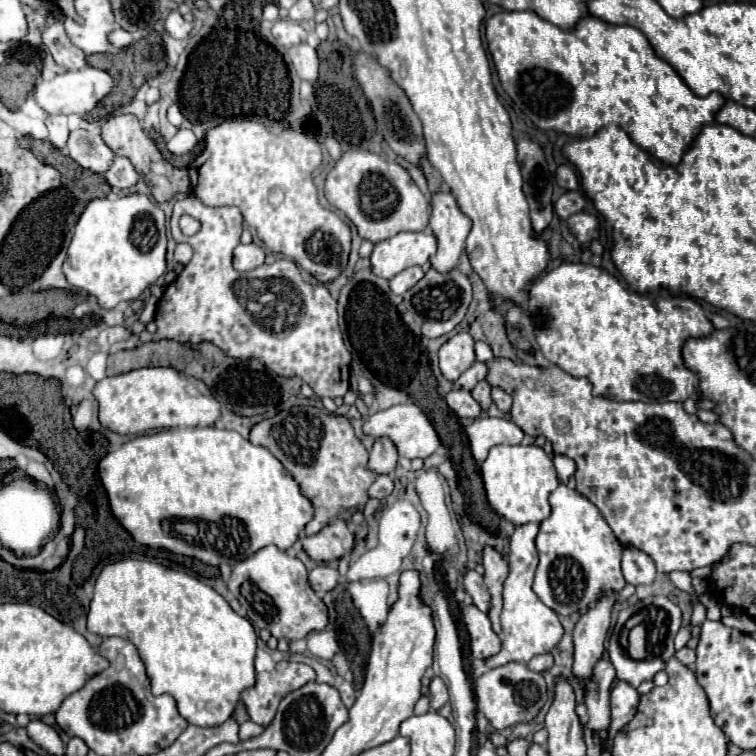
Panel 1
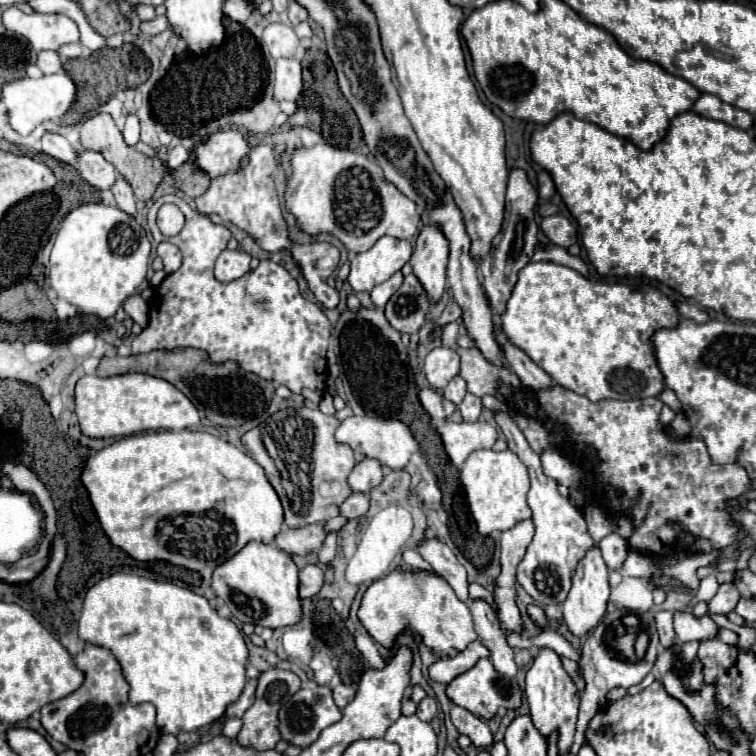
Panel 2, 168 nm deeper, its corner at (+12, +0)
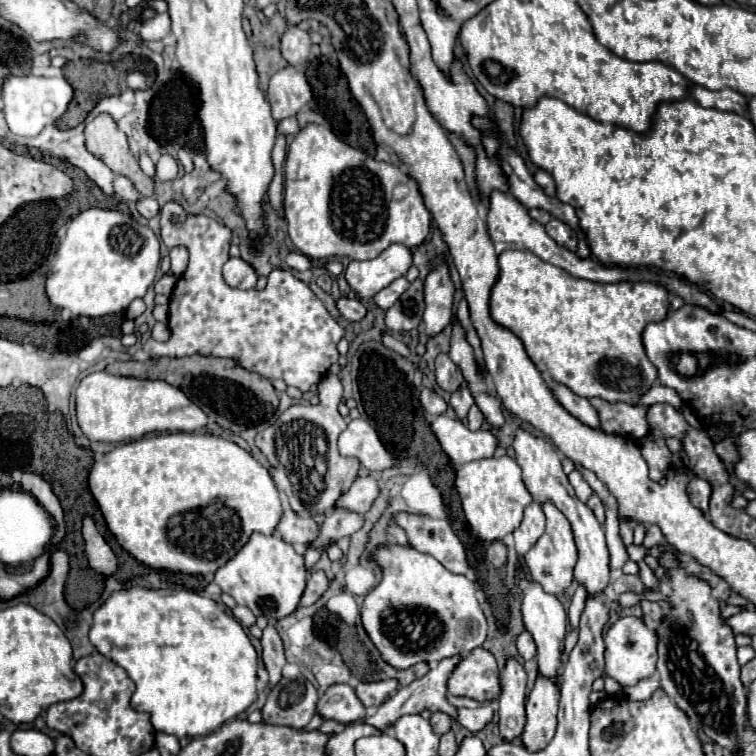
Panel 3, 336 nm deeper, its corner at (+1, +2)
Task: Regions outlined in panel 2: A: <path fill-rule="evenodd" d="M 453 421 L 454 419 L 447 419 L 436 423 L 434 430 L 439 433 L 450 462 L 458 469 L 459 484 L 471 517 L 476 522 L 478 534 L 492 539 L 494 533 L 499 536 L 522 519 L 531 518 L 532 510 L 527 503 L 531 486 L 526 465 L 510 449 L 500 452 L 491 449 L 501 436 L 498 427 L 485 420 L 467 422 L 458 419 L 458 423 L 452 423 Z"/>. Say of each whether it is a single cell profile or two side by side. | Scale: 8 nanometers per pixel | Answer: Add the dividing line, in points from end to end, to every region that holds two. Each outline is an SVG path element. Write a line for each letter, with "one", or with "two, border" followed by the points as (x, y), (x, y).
A: two, border (490, 449), (479, 448), (475, 450), (458, 469)

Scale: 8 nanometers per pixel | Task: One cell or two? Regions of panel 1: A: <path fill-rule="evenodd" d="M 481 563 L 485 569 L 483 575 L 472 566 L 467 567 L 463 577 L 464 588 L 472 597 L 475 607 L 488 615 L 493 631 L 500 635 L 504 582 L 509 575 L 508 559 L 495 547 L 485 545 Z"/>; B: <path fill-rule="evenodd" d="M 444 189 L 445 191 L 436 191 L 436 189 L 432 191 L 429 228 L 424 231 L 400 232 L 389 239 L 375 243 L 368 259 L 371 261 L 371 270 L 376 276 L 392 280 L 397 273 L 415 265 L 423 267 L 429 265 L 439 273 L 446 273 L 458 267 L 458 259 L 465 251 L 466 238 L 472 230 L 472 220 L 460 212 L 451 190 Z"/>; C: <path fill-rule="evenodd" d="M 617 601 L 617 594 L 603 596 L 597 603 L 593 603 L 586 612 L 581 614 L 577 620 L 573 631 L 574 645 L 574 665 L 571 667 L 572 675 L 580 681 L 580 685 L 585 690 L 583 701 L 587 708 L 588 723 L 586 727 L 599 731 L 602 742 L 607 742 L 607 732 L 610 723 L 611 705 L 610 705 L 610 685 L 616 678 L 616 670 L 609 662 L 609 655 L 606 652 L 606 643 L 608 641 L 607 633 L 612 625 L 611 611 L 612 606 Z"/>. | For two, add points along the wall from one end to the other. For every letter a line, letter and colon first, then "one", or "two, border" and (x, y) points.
A: two, border (483, 575), (484, 584), (490, 595), (487, 613)
B: two, border (430, 228), (436, 239), (436, 249), (429, 258), (428, 264)
C: two, border (605, 650), (595, 663), (591, 680), (585, 687), (585, 690)

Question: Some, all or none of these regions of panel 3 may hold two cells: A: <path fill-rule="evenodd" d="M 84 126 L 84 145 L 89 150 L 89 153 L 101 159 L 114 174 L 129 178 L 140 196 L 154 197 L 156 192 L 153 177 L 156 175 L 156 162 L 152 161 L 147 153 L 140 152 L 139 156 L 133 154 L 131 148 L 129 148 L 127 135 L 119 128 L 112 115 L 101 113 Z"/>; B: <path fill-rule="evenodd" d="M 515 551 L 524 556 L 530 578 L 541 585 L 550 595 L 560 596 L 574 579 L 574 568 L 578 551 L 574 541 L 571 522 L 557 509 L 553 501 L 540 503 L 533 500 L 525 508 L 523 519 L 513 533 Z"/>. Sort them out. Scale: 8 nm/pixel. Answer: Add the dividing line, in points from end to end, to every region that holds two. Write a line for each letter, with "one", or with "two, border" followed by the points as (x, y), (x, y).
A: two, border (137, 156), (140, 168), (152, 178)
B: two, border (540, 503), (540, 509), (545, 518), (545, 528), (524, 556)

